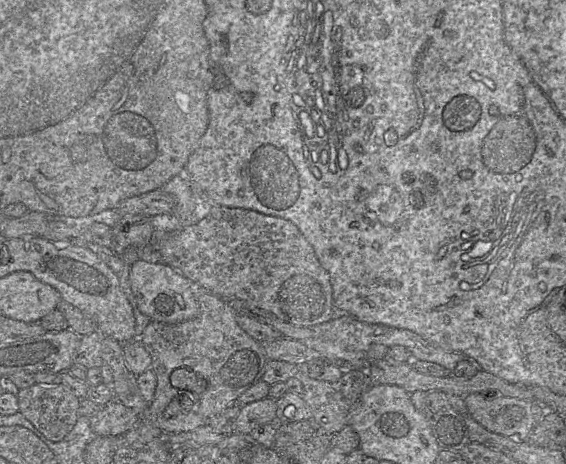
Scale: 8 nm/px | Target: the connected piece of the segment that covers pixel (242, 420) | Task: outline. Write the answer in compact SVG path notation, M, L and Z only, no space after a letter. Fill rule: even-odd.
M266 397L240 408L238 415L232 422L232 432L238 434L250 434L256 427L276 422L275 400Z

